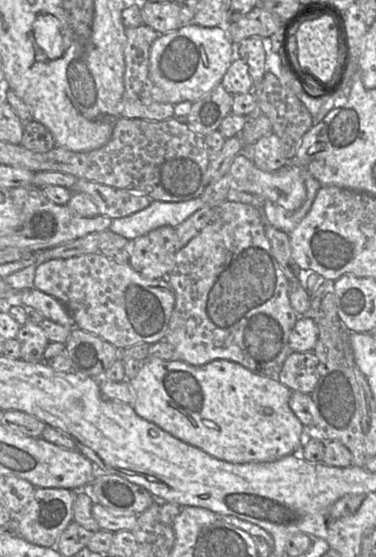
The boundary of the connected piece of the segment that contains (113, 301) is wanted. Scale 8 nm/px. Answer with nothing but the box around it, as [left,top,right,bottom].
[34,253,175,351]

